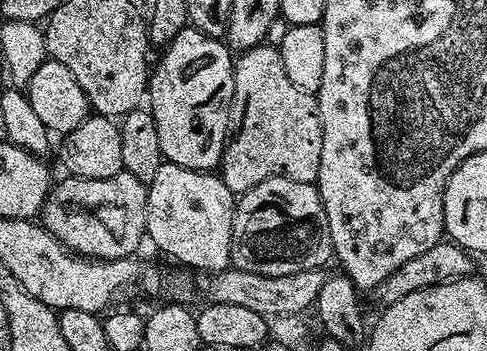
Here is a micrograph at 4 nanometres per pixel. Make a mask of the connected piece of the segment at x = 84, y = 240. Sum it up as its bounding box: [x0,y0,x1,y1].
[41,169,148,262]

